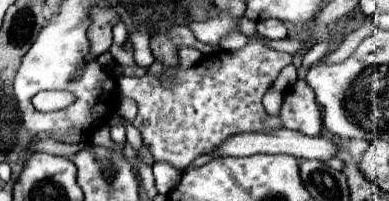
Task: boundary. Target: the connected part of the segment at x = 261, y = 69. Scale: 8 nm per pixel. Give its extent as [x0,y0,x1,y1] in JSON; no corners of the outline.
[117,33,289,171]

